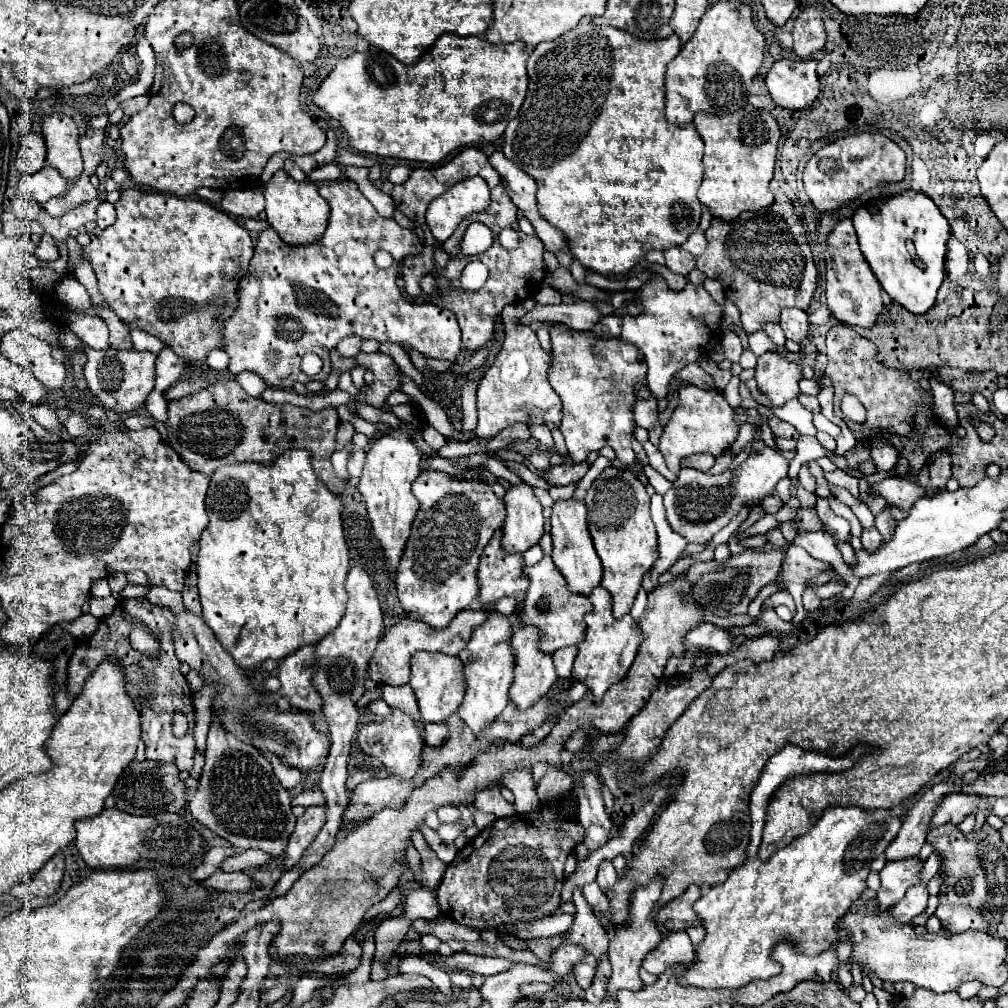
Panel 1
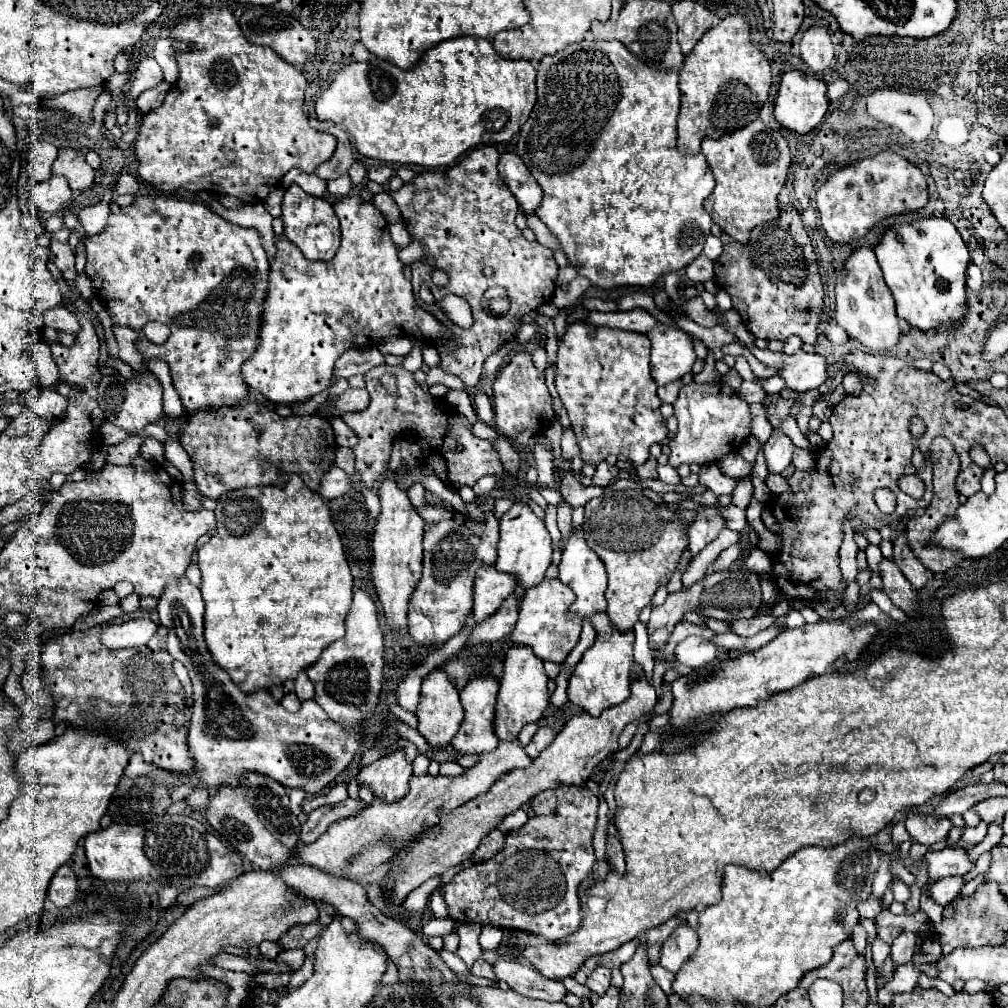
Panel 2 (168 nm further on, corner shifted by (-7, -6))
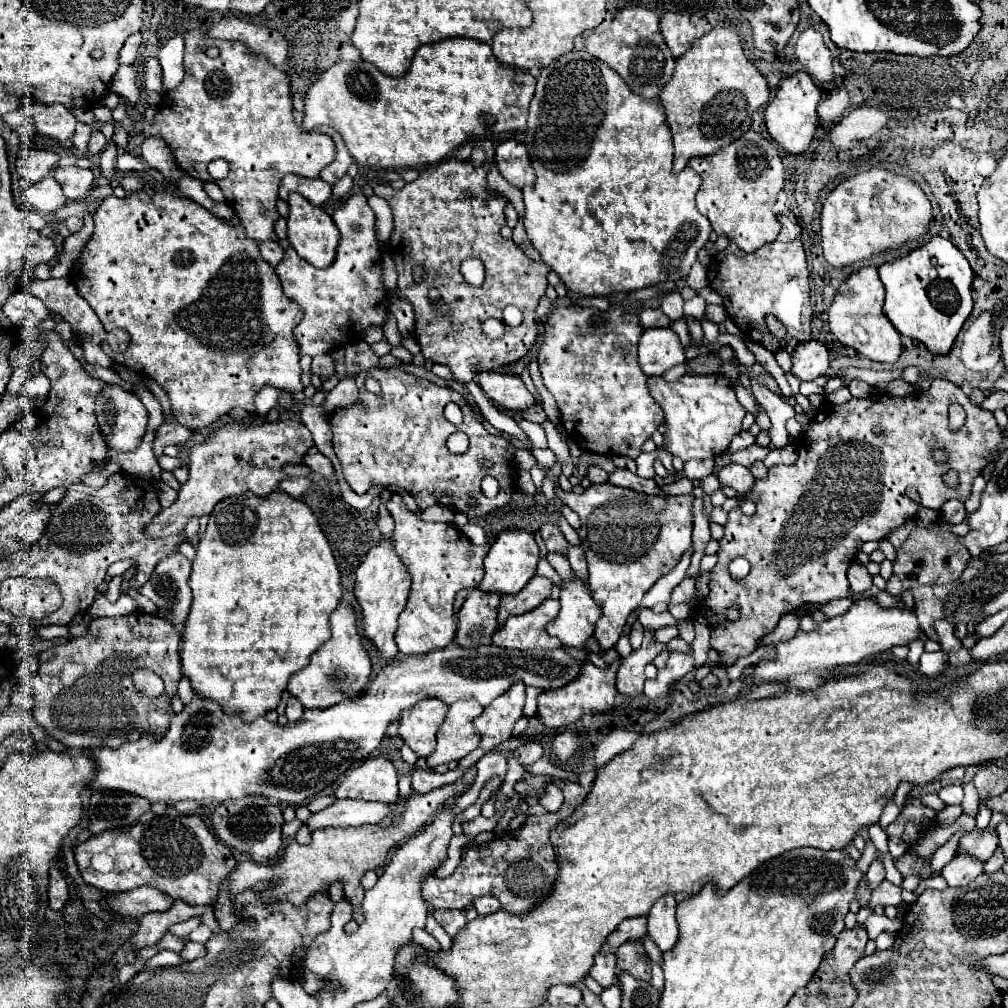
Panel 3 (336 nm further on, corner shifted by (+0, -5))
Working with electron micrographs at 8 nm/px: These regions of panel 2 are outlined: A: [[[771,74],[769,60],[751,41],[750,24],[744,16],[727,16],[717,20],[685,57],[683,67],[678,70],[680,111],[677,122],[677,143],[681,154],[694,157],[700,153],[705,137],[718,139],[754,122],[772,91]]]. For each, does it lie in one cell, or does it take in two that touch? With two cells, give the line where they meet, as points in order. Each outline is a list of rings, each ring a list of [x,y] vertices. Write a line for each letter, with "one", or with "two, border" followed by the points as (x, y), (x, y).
A: one

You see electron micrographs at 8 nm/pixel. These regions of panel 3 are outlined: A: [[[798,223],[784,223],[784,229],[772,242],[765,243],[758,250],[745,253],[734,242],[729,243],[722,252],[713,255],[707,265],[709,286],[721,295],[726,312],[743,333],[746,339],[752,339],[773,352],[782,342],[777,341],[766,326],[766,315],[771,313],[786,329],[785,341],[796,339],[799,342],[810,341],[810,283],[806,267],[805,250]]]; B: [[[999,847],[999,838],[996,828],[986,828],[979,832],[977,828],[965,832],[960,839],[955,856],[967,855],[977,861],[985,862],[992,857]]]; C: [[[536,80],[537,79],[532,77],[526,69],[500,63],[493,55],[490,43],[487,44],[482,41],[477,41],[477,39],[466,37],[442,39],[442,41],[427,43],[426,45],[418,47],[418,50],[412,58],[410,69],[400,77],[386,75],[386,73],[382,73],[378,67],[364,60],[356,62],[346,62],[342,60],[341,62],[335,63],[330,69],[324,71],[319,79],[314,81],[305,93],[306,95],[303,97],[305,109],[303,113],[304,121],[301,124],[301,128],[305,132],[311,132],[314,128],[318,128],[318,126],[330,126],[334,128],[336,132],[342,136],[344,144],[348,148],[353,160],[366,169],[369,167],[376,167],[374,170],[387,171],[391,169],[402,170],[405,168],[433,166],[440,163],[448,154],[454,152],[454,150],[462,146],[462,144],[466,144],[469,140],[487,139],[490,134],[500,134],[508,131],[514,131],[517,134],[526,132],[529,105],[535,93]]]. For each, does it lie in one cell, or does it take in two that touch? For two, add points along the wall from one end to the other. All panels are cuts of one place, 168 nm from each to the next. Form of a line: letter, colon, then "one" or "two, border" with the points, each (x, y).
A: one
B: one
C: one

